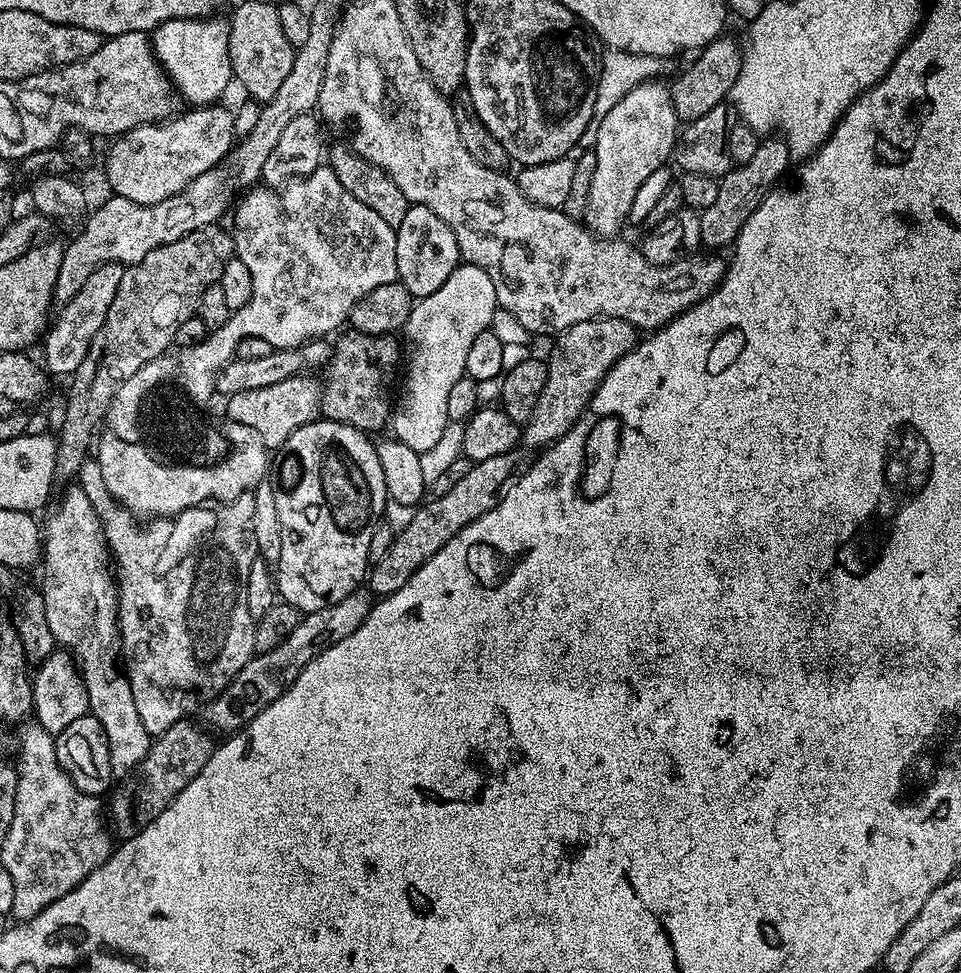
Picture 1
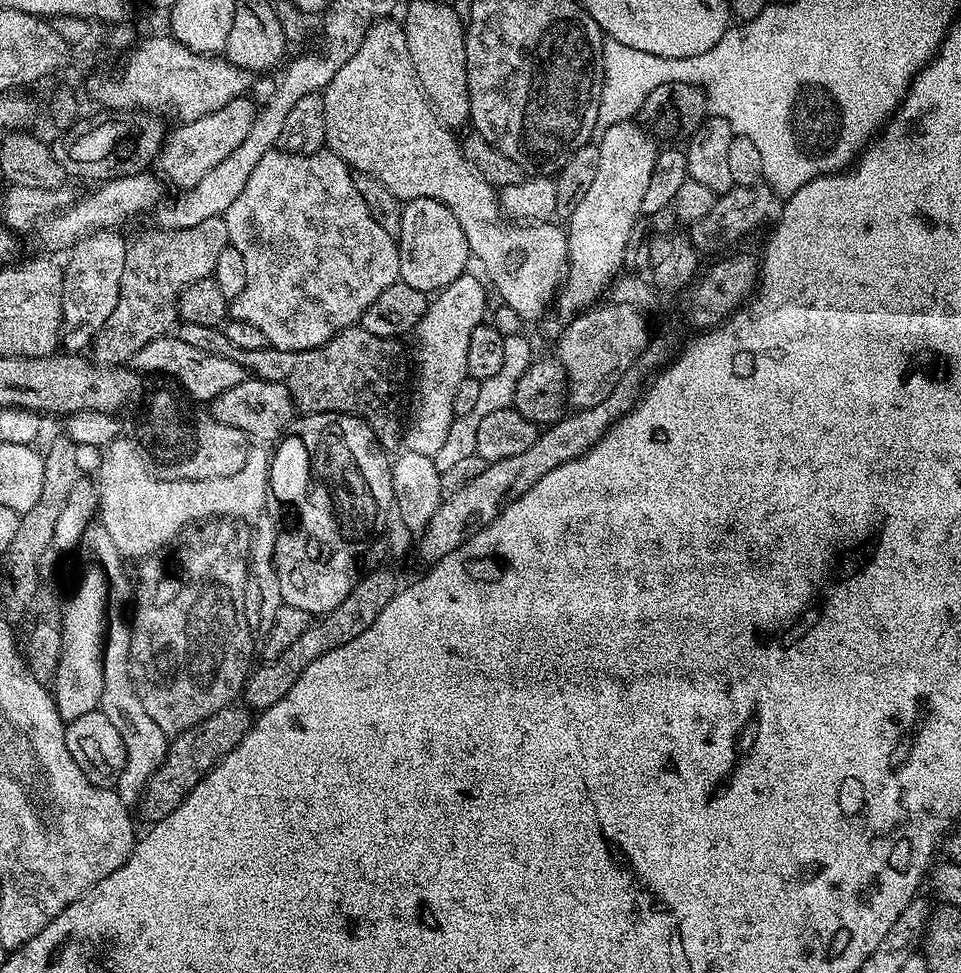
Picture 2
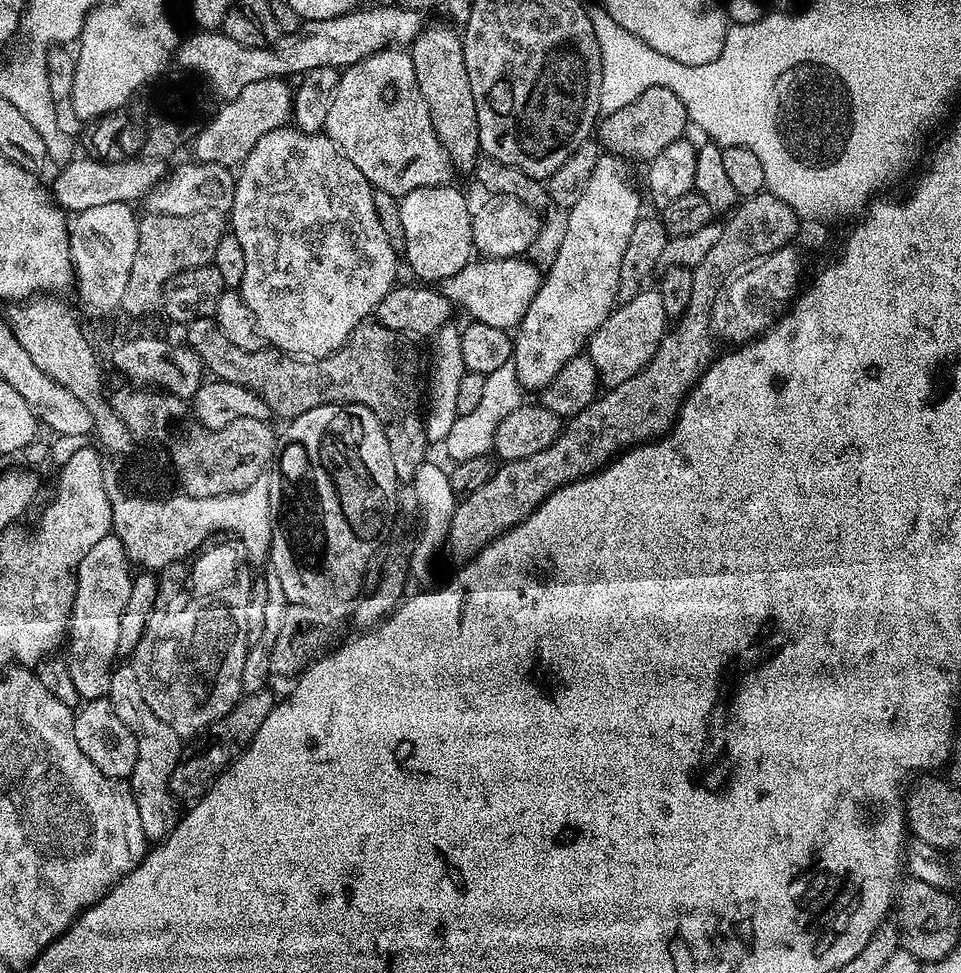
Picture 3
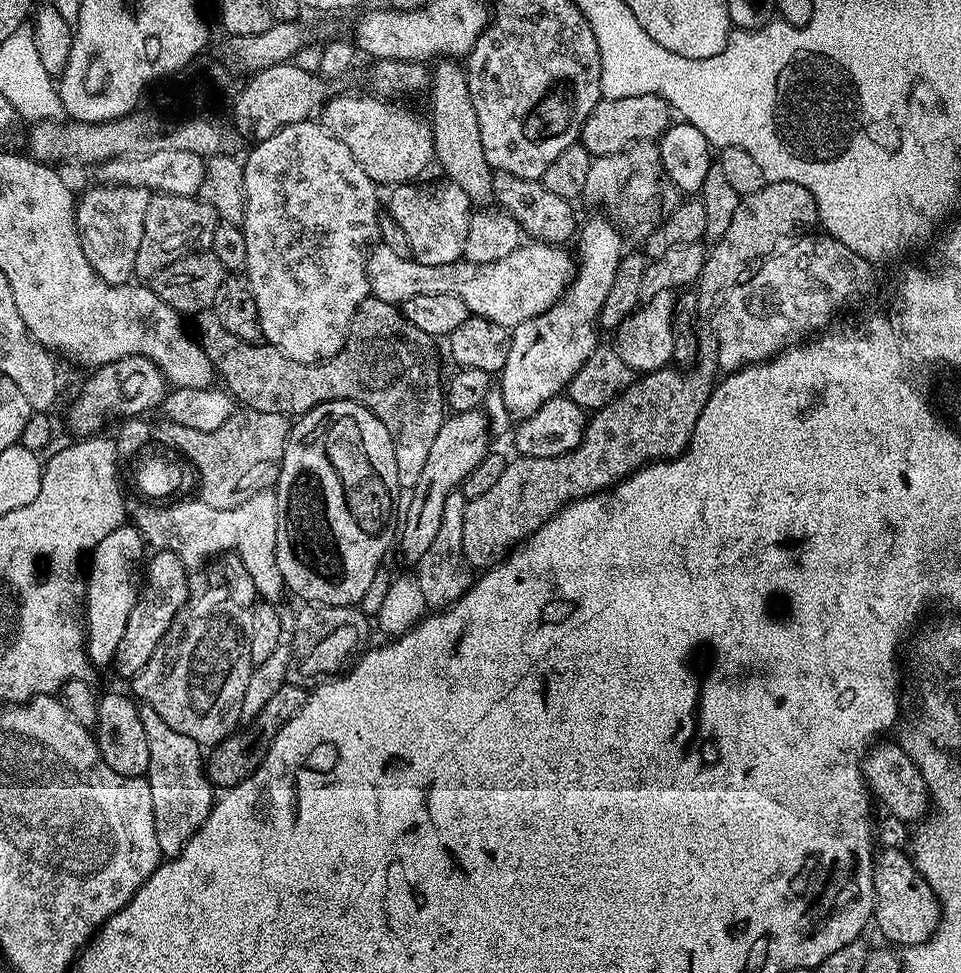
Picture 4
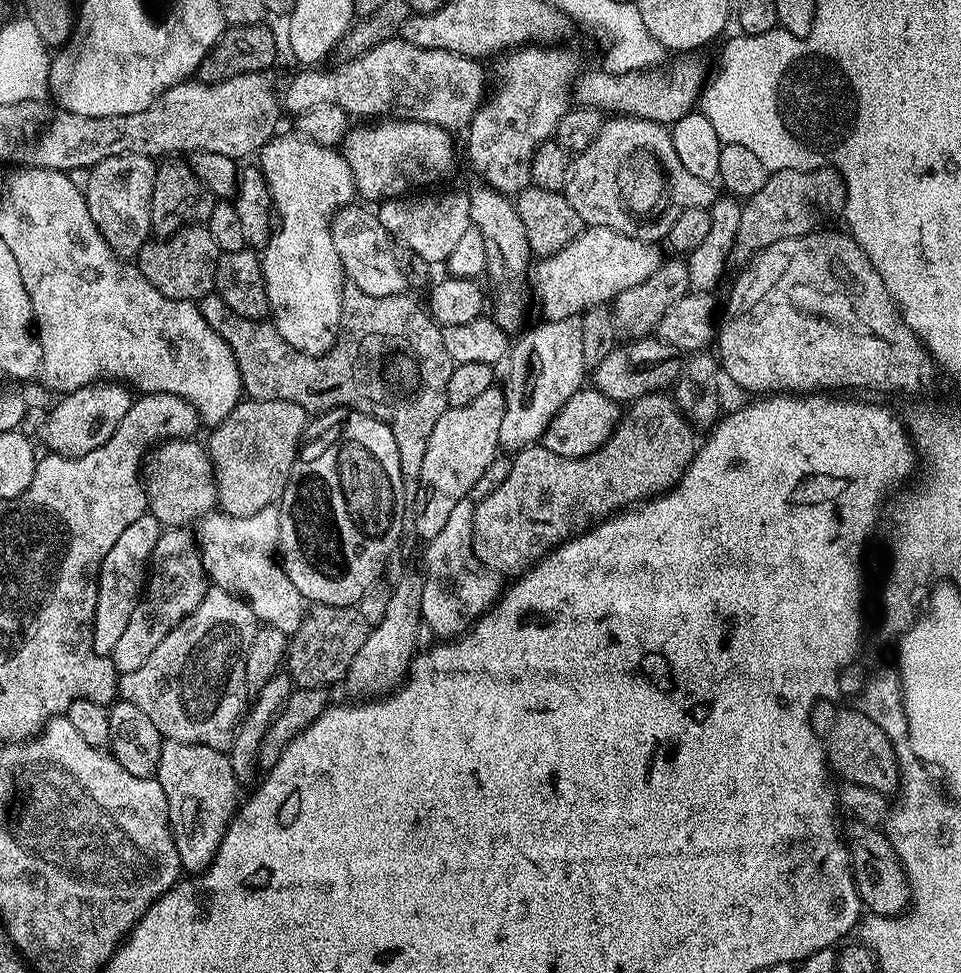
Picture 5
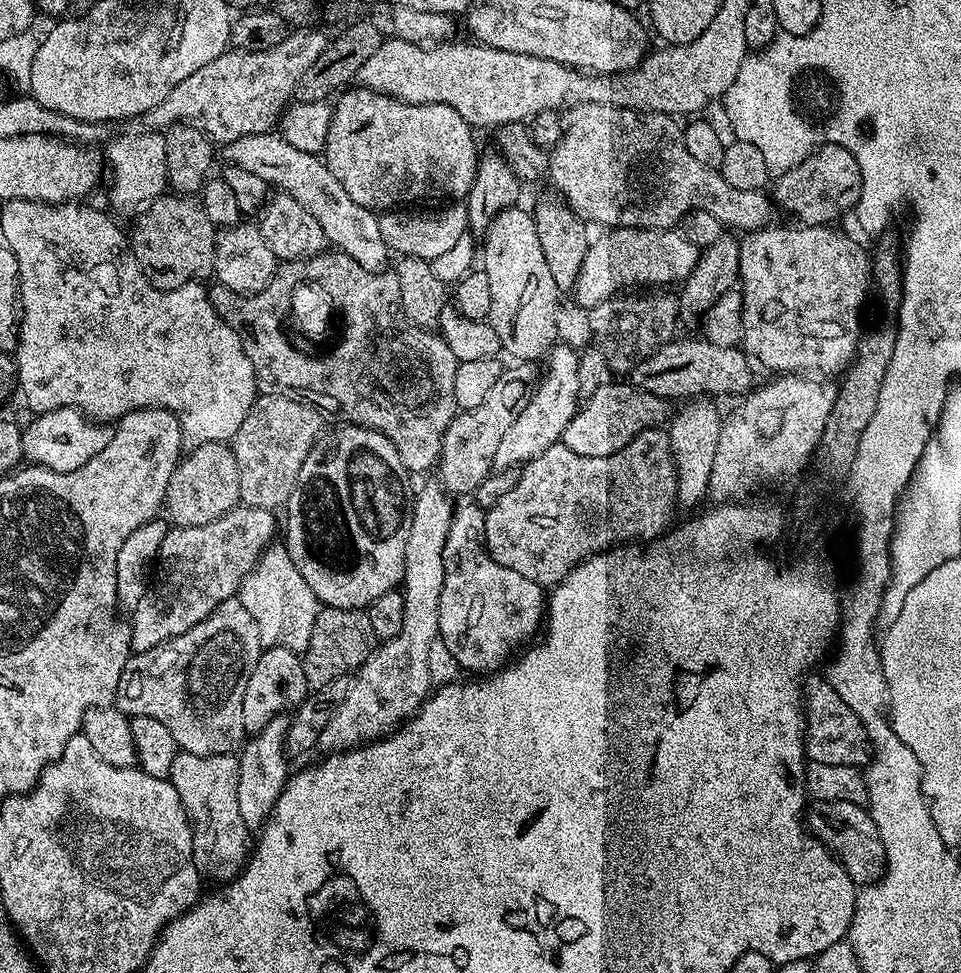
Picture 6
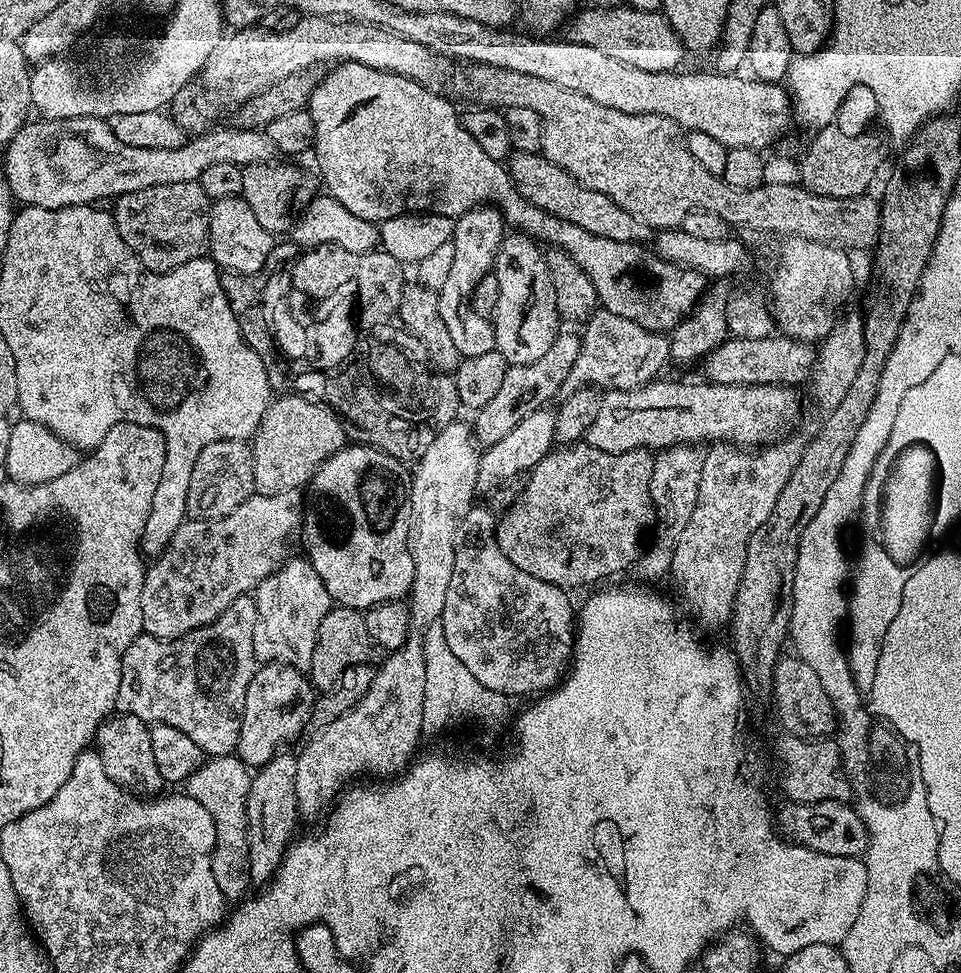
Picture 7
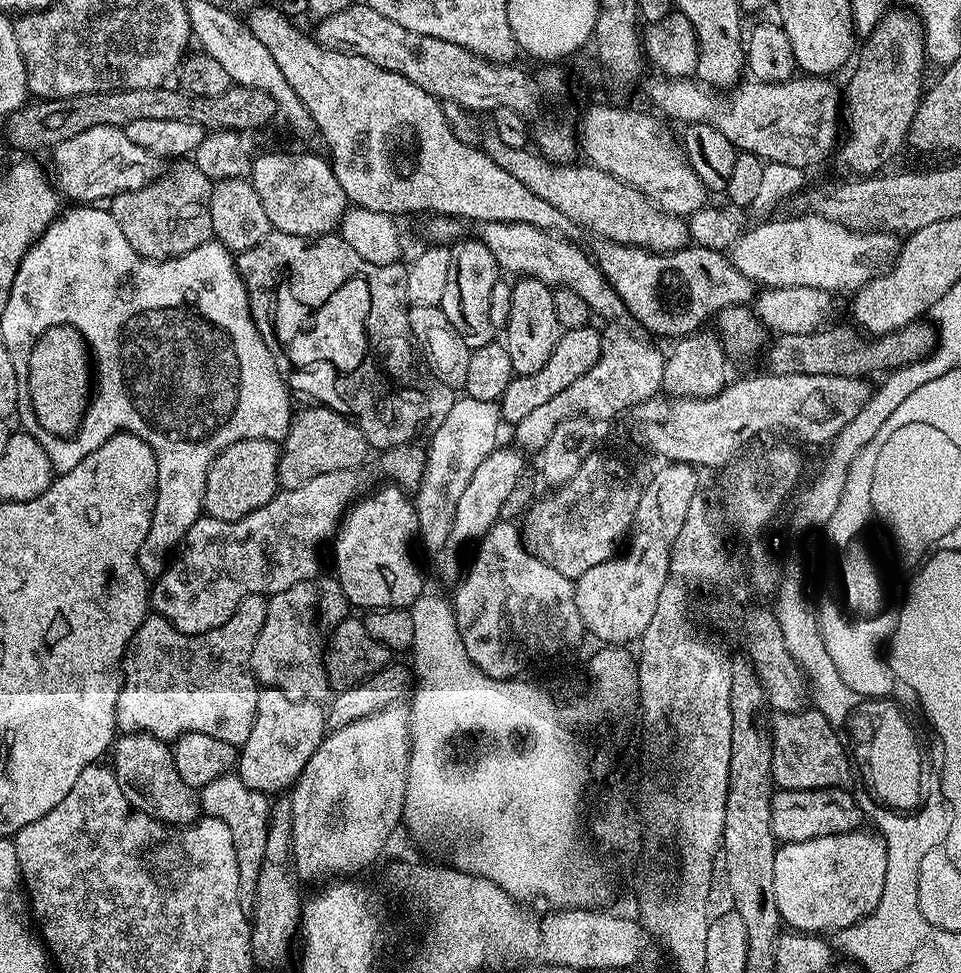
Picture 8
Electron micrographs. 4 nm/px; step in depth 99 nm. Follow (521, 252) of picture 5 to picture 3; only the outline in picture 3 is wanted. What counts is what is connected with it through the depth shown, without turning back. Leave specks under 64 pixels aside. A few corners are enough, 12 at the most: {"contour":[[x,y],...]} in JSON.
{"contour":[[427,23],[415,80],[457,173],[481,159],[461,35]]}

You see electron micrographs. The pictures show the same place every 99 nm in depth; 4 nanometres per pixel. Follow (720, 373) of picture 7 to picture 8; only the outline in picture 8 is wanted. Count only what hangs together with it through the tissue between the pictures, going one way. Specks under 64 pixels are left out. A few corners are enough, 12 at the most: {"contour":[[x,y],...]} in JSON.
{"contour":[[917,322],[859,344],[832,328],[777,335],[778,374],[871,377],[923,360],[938,339]]}

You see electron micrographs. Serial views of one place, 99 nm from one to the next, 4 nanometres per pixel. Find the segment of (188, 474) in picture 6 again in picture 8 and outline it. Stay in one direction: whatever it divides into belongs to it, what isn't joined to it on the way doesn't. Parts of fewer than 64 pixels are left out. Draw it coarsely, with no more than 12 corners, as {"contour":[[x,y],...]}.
{"contour":[[275,440],[222,450],[206,474],[204,512],[238,520],[280,483]]}

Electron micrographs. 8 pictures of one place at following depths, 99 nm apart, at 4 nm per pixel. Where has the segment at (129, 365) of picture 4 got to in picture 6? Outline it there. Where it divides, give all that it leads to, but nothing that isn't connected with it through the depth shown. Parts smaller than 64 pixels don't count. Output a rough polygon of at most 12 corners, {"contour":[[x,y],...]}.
{"contour":[[77,408],[36,414],[23,459],[55,472],[86,466],[112,441],[111,423]]}

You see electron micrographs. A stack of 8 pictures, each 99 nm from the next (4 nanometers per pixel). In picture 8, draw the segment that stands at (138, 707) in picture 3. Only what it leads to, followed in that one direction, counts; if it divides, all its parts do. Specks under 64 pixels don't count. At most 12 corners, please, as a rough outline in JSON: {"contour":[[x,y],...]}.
{"contour":[[239,775],[199,789],[226,822],[238,856],[242,910],[251,913],[266,850],[270,800]]}

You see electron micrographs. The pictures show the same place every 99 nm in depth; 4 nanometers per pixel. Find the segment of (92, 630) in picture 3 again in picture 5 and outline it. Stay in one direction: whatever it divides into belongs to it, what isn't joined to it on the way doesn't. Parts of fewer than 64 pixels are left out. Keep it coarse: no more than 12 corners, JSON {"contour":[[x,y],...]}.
{"contour":[[152,513],[122,530],[99,572],[93,644],[109,657],[145,591],[163,531]]}

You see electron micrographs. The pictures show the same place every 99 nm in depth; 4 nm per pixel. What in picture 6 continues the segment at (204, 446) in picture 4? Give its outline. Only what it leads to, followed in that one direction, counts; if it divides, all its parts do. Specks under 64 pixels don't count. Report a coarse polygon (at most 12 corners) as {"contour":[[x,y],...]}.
{"contour":[[262,394],[232,437],[243,505],[287,505],[322,428]]}

